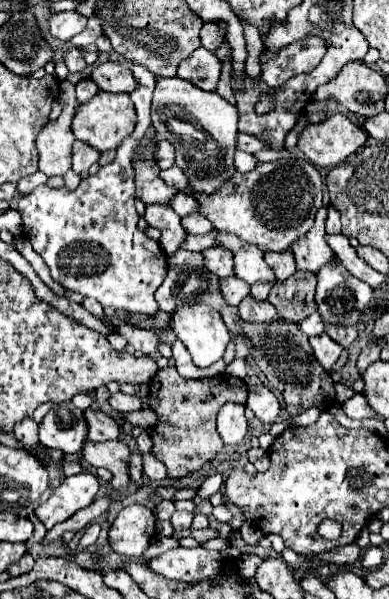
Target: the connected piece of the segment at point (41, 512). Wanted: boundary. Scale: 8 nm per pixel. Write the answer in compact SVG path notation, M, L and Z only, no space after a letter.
M88 471L66 477L64 483L50 495L50 499L42 503L34 513L46 529L52 529L56 523L70 519L76 511L90 505L96 499L98 487L98 479Z

